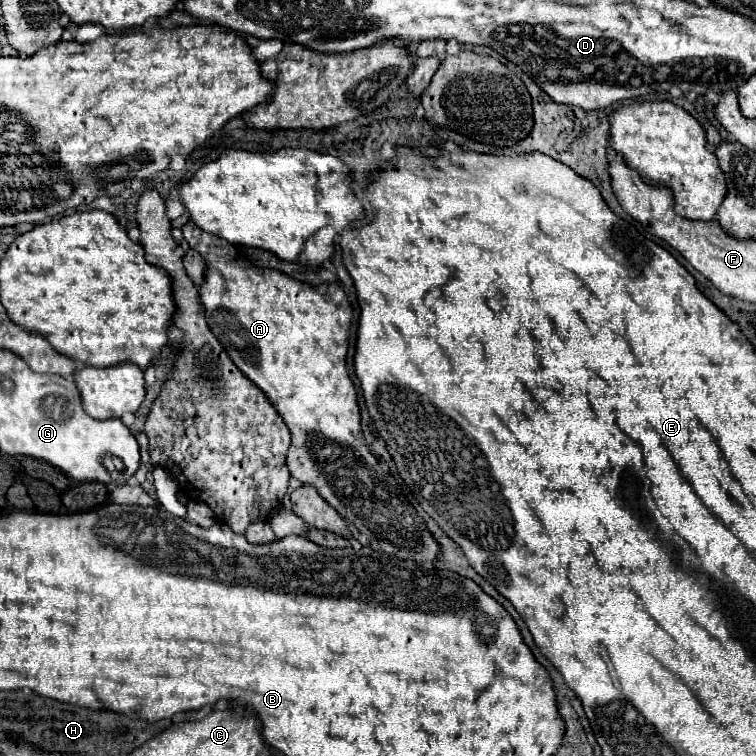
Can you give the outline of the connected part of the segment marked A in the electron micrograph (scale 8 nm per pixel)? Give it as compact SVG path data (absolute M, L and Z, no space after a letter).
M188 221L182 227L182 233L188 245L208 261L206 281L200 287L200 301L204 305L210 331L218 337L234 365L258 389L262 389L292 433L292 445L288 451L288 469L292 477L314 485L316 491L342 515L342 519L346 519L352 537L364 547L394 555L402 561L410 559L434 563L440 555L440 545L414 505L400 493L398 481L386 477L386 471L378 465L376 455L362 435L358 397L346 369L352 307L342 287L336 283L310 287L308 283L300 283L274 269L242 265L242 257L230 243L202 231L194 221Z

